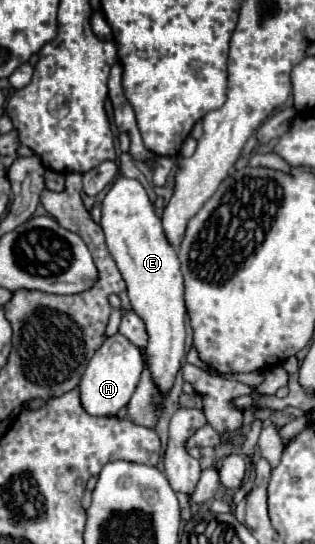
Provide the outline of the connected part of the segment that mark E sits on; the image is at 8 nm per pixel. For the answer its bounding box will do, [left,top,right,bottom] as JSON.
[100,176,186,410]

